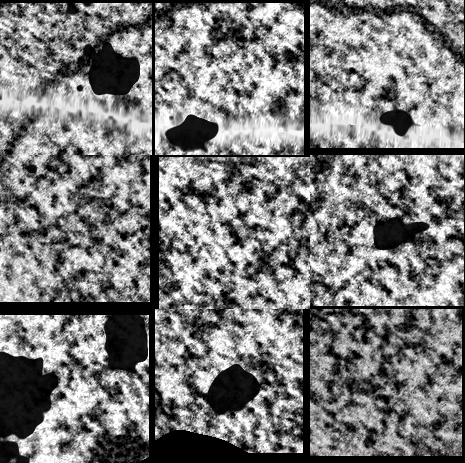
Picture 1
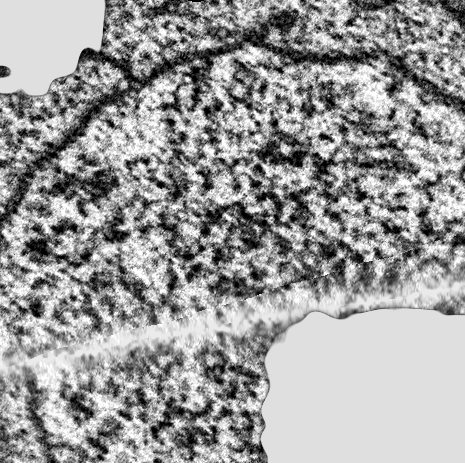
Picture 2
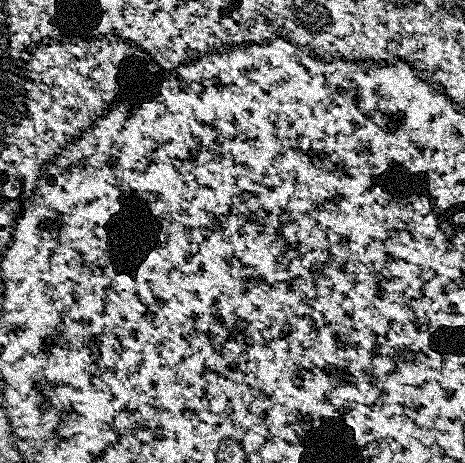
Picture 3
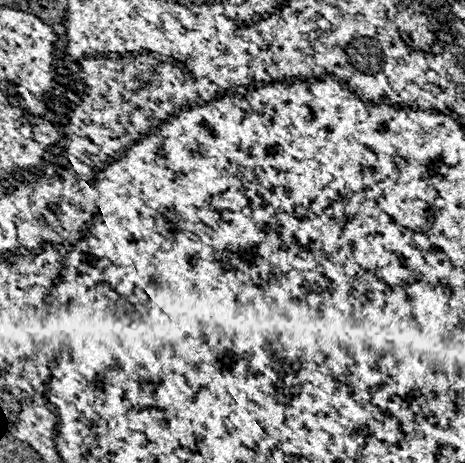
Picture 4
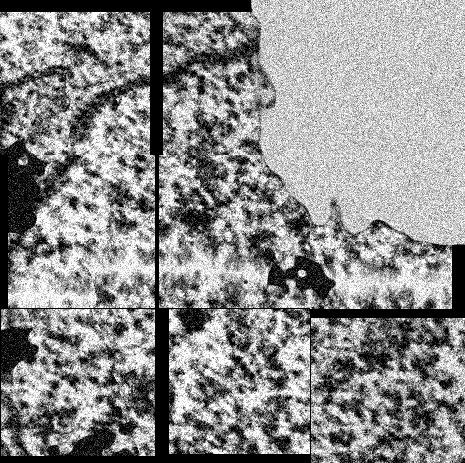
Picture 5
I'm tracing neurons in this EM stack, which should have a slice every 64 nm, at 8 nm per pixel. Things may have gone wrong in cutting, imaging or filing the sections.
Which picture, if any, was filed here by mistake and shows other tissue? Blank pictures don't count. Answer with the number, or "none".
none

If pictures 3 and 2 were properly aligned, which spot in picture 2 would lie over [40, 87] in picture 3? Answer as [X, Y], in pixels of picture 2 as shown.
[17, 108]

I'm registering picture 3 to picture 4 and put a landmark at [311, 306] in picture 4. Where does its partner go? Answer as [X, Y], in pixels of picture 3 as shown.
[287, 269]

